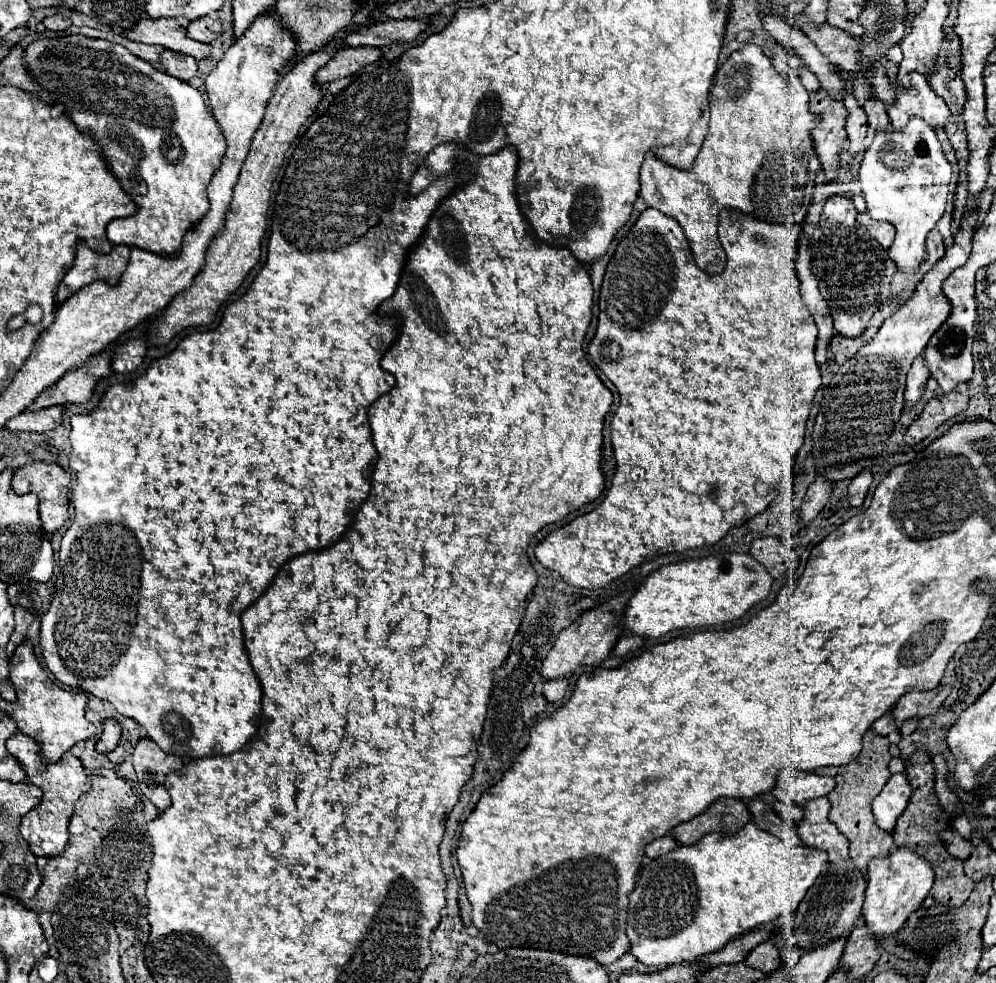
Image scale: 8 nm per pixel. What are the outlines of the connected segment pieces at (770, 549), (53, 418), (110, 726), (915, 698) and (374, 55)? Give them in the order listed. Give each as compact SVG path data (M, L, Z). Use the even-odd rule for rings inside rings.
M757 537L751 543L751 551L755 561L759 561L773 579L779 579L783 573L795 569L799 565L795 553L777 537Z
M49 407L31 411L25 409L17 417L9 419L5 429L9 433L21 433L21 431L51 431L61 423L61 407Z
M105 719L103 721L103 733L99 737L99 741L95 743L95 749L101 751L101 753L107 753L107 751L113 751L119 743L119 737L121 737L121 725L117 719Z
M935 687L933 691L909 691L907 695L903 695L897 701L891 715L897 723L903 723L913 717L917 717L917 719L931 717L937 713L937 709L941 707L941 703L949 695L949 691L951 691L949 687Z
M341 47L321 71L317 71L317 85L331 83L335 79L343 79L347 75L357 73L361 67L377 61L381 49L377 47Z

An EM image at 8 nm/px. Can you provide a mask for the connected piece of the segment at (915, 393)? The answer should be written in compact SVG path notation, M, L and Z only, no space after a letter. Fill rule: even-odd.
M917 357L917 361L913 361L909 373L907 373L907 383L905 383L905 409L913 407L921 395L925 393L925 383L927 383L929 371L923 363L923 357Z

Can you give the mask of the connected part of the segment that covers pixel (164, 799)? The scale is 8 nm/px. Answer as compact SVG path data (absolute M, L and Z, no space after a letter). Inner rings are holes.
M139 739L133 751L133 767L137 771L143 795L159 811L165 811L171 805L171 797L165 789L165 775L175 769L181 769L181 765L183 765L181 757L161 751L157 743L151 739Z

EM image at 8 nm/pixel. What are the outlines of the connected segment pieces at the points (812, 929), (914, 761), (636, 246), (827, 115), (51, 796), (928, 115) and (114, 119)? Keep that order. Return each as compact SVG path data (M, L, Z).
M821 797L817 801L809 801L803 811L803 825L811 827L811 841L805 845L815 845L817 849L825 849L829 853L829 865L827 873L821 875L805 895L805 899L797 907L795 915L795 927L791 935L791 945L799 947L803 953L813 951L817 947L825 947L835 939L841 939L849 935L855 927L855 921L861 915L861 905L863 905L863 891L865 891L865 879L863 875L855 869L853 861L849 859L849 841L837 831L833 823L827 821L827 813L831 809L831 803L827 797Z
M915 751L907 761L905 773L907 773L907 779L913 787L913 795L909 799L909 805L905 807L905 811L897 819L897 825L893 831L893 843L895 843L895 847L913 849L913 853L917 853L919 857L925 857L925 861L929 861L929 865L935 871L935 881L933 881L933 889L931 889L931 897L935 899L935 903L945 905L945 907L961 907L967 901L969 893L973 891L975 881L963 873L963 861L957 857L951 857L947 853L947 849L943 847L941 837L937 835L937 829L947 829L949 819L941 811L937 795L933 791L935 769L933 769L931 757L925 751Z
M647 207L643 213L639 213L635 225L619 241L617 251L607 265L601 295L599 295L599 325L597 325L597 333L593 341L589 343L591 359L607 375L607 379L615 383L619 391L619 407L611 419L611 441L613 441L613 451L617 459L615 475L613 475L609 493L601 501L599 507L595 507L593 511L585 515L575 517L571 523L551 531L543 541L537 543L535 557L543 567L557 571L561 579L573 587L599 589L599 587L609 585L613 579L625 575L629 569L637 567L639 563L653 559L657 555L717 543L721 537L727 535L727 531L733 525L741 525L747 519L763 513L767 505L775 499L777 495L775 487L779 483L785 483L787 487L791 487L789 467L793 465L795 455L799 447L803 445L805 421L809 417L811 401L813 401L815 391L821 387L821 373L813 357L815 341L817 341L817 325L801 299L799 277L795 269L799 233L801 233L801 225L765 223L741 211L723 209L719 213L719 237L727 253L727 265L723 273L709 275L695 265L687 237L681 225L673 221L673 217L665 217L659 209L653 209L653 207Z
M825 89L811 93L809 109L813 113L821 115L821 121L811 131L811 135L815 141L815 151L819 155L825 177L827 177L827 181L831 181L837 177L839 151L847 139L847 133L845 133L847 109L841 105L841 101L833 99Z
M15 733L13 737L7 739L7 751L23 765L23 769L27 773L27 781L37 785L43 791L41 803L37 807L33 807L21 819L21 835L29 843L31 851L37 857L57 857L65 849L65 845L69 841L67 825L69 825L69 819L73 815L75 801L85 791L89 791L89 785L91 785L87 775L85 775L85 769L83 769L81 761L71 755L71 751L67 751L57 763L43 765L41 759L39 759L39 745L33 739L29 739L27 735L23 735L23 733Z
M911 73L911 85L901 87L897 79L893 79L893 89L897 89L897 101L893 105L885 105L891 125L901 129L911 115L919 115L933 129L943 127L951 115L945 101L929 87L927 79L921 73Z
M67 35L67 37L41 37L25 47L23 61L27 73L45 89L55 103L63 105L63 113L81 129L81 133L89 133L93 141L97 141L103 149L103 157L107 165L113 169L117 179L121 181L123 189L131 193L131 185L127 183L127 175L137 169L139 179L147 181L145 195L133 195L137 203L137 213L121 219L113 219L107 225L107 239L115 243L111 253L97 253L85 241L77 243L77 257L73 267L67 271L63 281L57 289L57 301L63 303L71 293L77 289L93 283L95 279L107 279L111 285L123 275L127 261L129 261L129 247L141 247L159 255L173 255L181 249L181 241L189 225L197 223L209 209L207 199L207 185L221 163L225 153L225 137L221 135L215 119L207 113L203 95L191 87L189 83L175 79L163 71L153 69L149 63L133 57L129 49L103 41L103 39L89 39L83 35Z

